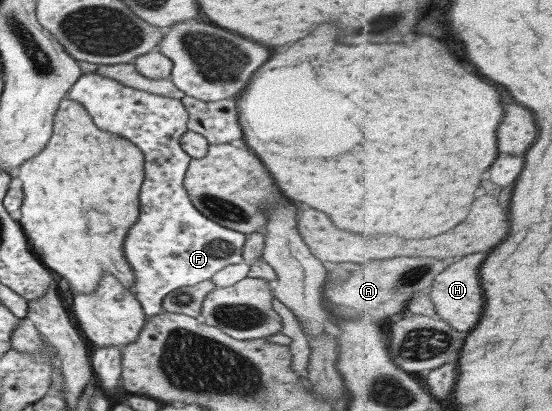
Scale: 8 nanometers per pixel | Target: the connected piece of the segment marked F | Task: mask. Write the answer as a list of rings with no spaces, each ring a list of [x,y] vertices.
[[[97,71],[82,74],[65,99],[85,106],[93,122],[101,130],[125,137],[136,144],[143,153],[145,178],[140,190],[140,215],[128,230],[122,249],[136,278],[133,285],[134,293],[147,318],[163,312],[163,299],[171,291],[195,286],[204,280],[212,280],[212,276],[225,266],[243,261],[242,252],[246,235],[225,228],[203,216],[193,206],[185,190],[184,178],[192,159],[180,145],[182,136],[188,131],[188,112],[179,99],[123,86],[115,79],[99,75]]]

